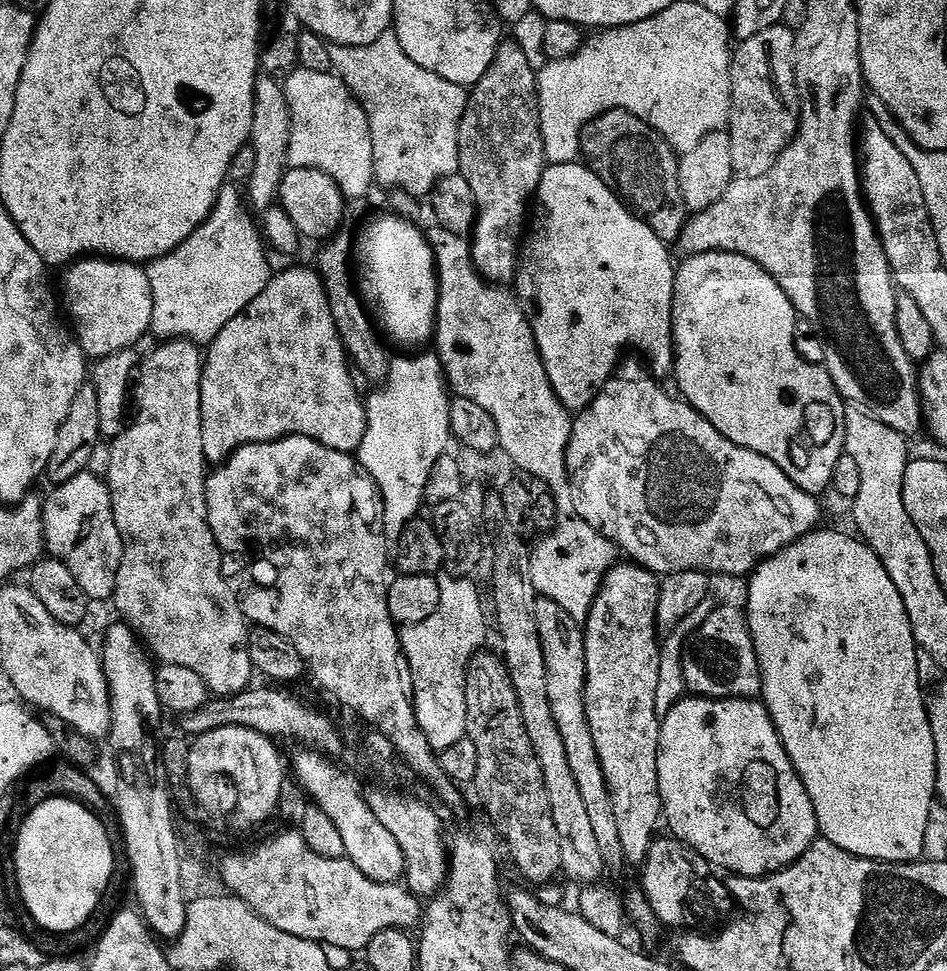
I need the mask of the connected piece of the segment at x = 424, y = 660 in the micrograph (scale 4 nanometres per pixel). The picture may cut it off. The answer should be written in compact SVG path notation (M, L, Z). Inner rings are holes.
M416 627L416 632L404 628L400 632L400 647L412 671L412 705L416 711L416 721L428 745L439 754L442 750L446 750L446 746L454 746L454 742L465 739L468 731L464 681L468 679L468 664L476 655L472 650L472 632L468 632L468 636L452 636L448 628Z

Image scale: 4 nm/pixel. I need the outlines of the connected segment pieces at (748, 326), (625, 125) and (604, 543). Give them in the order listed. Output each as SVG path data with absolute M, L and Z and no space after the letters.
M703 252L697 256L688 256L684 265L676 268L676 281L674 282L674 292L672 294L672 346L674 349L674 381L680 387L679 395L698 414L702 414L730 442L742 446L746 450L754 450L754 454L762 454L762 458L770 458L774 466L780 468L780 448L784 448L784 462L782 462L782 474L794 482L796 488L801 488L803 492L813 494L824 494L829 491L833 483L833 476L836 467L842 463L842 440L836 435L841 435L842 428L836 425L836 407L842 404L842 397L837 392L832 375L827 367L811 364L808 360L800 357L800 352L796 349L796 320L798 313L796 307L786 298L782 286L774 282L774 278L762 266L755 264L750 258L739 256L733 252Z
M615 108L589 120L580 134L580 151L583 163L601 176L609 188L641 217L651 218L650 223L662 238L675 233L682 220L676 216L660 216L668 208L668 184L664 181L664 164L660 161L662 144L652 127L634 114Z
M561 519L541 539L544 541L530 552L527 570L532 584L543 599L554 601L573 620L584 622L592 611L604 575L617 563L618 549L601 532L595 532L586 521L571 519Z

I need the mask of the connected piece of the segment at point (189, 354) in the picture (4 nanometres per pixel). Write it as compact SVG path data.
M168 338L160 344L148 357L143 357L138 368L138 375L134 380L134 408L136 412L136 424L129 423L119 436L111 441L112 453L108 456L108 476L106 483L112 495L112 509L114 510L114 522L118 522L120 536L124 540L124 557L118 570L116 579L116 591L114 593L114 605L120 611L119 619L127 624L137 636L140 637L145 649L160 664L173 664L174 666L186 666L186 670L194 670L198 678L204 680L209 693L213 697L237 696L245 691L253 683L254 669L252 659L248 653L248 634L250 625L240 610L239 599L228 589L224 576L220 573L220 560L222 553L216 545L214 534L208 525L208 511L204 498L204 482L206 479L206 461L204 459L204 447L202 446L202 374L204 373L205 357L201 349L191 340L183 338Z

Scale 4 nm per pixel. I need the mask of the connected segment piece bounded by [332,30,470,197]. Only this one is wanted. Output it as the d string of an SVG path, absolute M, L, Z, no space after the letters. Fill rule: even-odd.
M392 30L384 32L378 42L370 42L370 46L333 47L332 67L335 75L350 89L352 97L364 108L374 152L372 174L379 187L381 184L384 188L401 188L412 196L427 197L438 181L459 173L460 123L470 95L465 85L446 82L446 78L422 70L418 62L410 62Z

